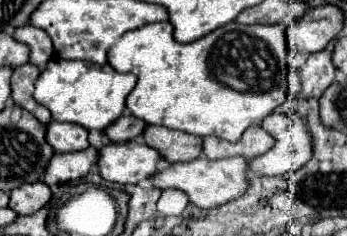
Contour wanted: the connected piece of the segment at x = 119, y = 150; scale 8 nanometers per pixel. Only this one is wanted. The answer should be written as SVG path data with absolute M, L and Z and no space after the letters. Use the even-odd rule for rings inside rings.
M142 140L102 146L96 162L98 174L110 182L138 184L158 172L158 152L140 142Z

